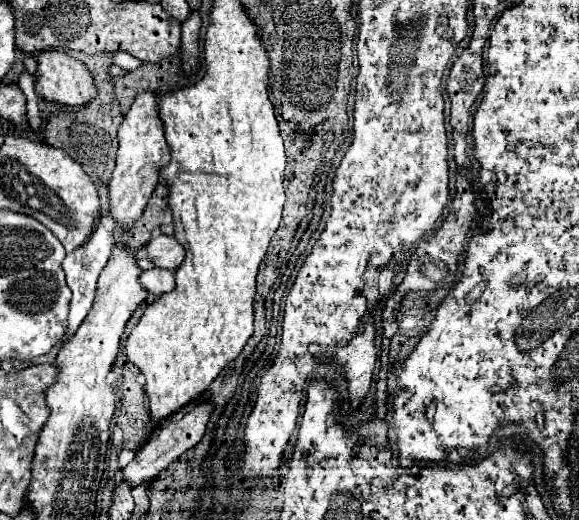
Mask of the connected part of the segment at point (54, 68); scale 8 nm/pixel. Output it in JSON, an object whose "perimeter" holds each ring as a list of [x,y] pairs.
{"perimeter":[[[60,51],[38,53],[38,73],[36,73],[34,89],[40,99],[52,101],[52,103],[64,105],[64,107],[82,107],[82,105],[92,103],[98,97],[98,89],[94,85],[94,77],[92,77],[90,69],[82,61],[78,61],[66,53],[60,53]]]}

